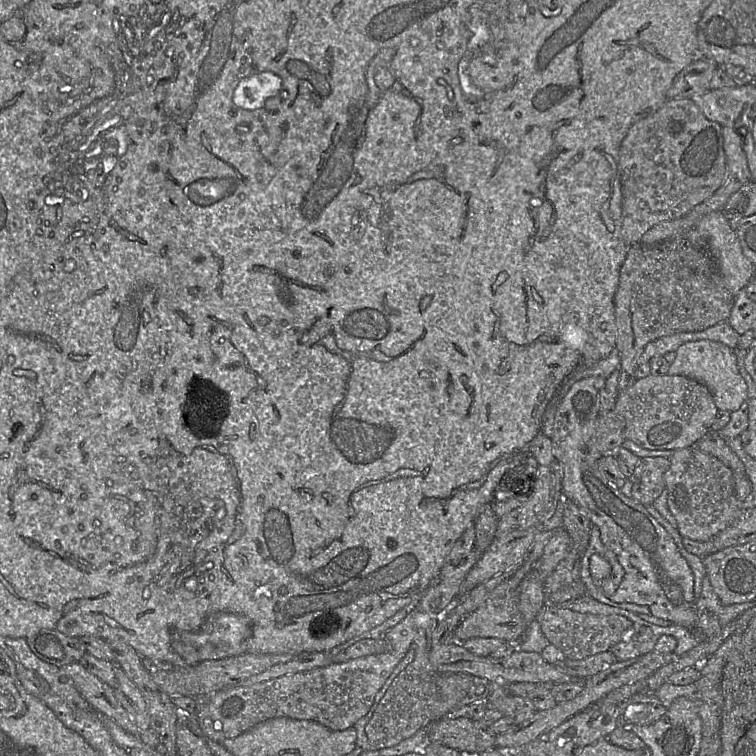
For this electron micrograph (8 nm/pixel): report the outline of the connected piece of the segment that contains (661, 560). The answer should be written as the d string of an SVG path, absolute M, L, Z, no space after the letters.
M591 376L575 381L559 399L555 415L550 419L543 415L541 433L551 439L555 459L562 466L562 494L599 528L602 543L615 554L624 570L623 579L610 599L645 606L657 618L696 630L694 575L672 536L644 505L623 495L597 468L593 437L599 417L599 392L605 379Z

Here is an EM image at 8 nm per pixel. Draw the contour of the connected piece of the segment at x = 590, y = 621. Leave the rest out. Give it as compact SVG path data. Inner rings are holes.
M544 606L538 613L536 621L549 643L558 648L568 660L581 660L609 651L632 627L632 622L622 615L581 613L557 606Z

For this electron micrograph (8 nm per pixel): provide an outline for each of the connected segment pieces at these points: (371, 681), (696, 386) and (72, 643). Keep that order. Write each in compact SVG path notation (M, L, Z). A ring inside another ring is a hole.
M414 612L383 636L387 649L380 654L274 678L251 686L230 686L212 693L197 713L198 726L206 739L219 743L238 737L255 725L278 717L311 720L333 731L353 727L374 703L376 693L410 650L416 628Z
M649 375L620 391L614 411L625 420L625 438L649 450L693 446L709 430L718 413L709 388L682 375Z
M55 629L41 630L25 639L35 655L58 667L78 663L86 653L85 647L79 638L69 637Z

